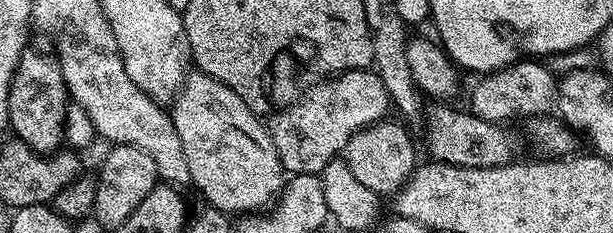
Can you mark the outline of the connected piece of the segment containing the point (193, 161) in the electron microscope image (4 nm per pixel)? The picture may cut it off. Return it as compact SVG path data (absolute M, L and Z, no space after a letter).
M191 71L172 101L172 115L176 134L180 134L180 146L184 146L184 158L188 158L190 184L198 187L199 194L206 199L203 201L209 207L227 214L258 214L269 209L281 196L288 176L280 162L280 154L272 142L267 125L258 121L261 120L259 113L253 112L244 98L236 94L236 90L224 86L224 82L206 72Z

